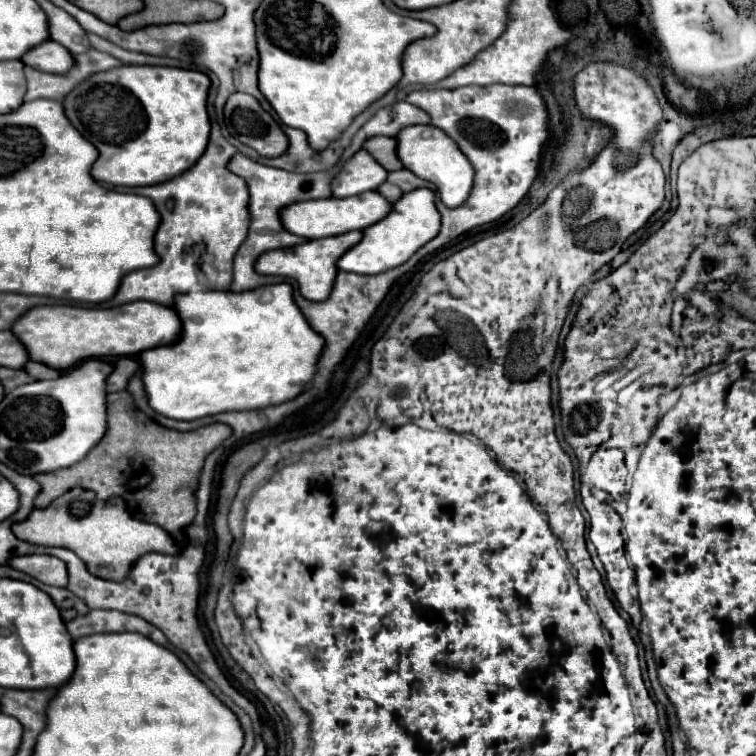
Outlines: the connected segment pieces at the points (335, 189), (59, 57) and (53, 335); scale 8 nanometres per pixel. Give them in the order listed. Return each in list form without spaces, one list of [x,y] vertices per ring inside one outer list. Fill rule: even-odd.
[[[360,149],[342,167],[342,171],[330,183],[332,197],[352,197],[364,191],[376,191],[386,181],[388,171],[380,167],[370,153]]]
[[[44,41],[38,47],[32,47],[30,51],[26,51],[26,55],[22,55],[20,59],[24,65],[30,65],[38,71],[46,71],[46,73],[66,73],[72,65],[74,59],[70,55],[70,51],[66,51],[66,47],[62,47],[60,43],[54,41]]]
[[[150,301],[124,303],[112,309],[90,309],[70,305],[32,307],[10,329],[30,351],[30,359],[64,371],[90,357],[138,355],[144,349],[174,343],[180,335],[180,319],[172,307]]]

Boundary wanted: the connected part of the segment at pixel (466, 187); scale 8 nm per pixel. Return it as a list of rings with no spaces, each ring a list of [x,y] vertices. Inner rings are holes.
[[[434,125],[404,127],[398,133],[396,143],[398,143],[398,159],[402,159],[404,169],[412,171],[424,181],[430,181],[436,187],[438,197],[446,207],[460,207],[468,199],[474,181],[472,165],[444,131],[438,131],[438,127]]]

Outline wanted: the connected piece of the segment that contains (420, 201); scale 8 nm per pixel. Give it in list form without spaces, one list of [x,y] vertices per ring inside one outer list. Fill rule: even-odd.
[[[414,189],[402,195],[398,203],[392,203],[390,215],[380,219],[378,223],[366,227],[362,231],[362,239],[358,245],[350,247],[340,259],[338,269],[360,273],[360,275],[376,275],[406,263],[422,245],[434,239],[440,231],[440,213],[434,205],[434,191],[430,189]]]

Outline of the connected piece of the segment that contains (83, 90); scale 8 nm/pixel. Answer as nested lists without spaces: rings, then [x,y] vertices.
[[[122,65],[110,71],[100,71],[78,83],[64,99],[64,113],[80,135],[98,149],[98,159],[92,163],[90,175],[96,181],[140,187],[158,185],[174,175],[186,171],[202,155],[208,135],[210,121],[206,113],[210,79],[196,69],[178,67],[150,67],[150,65]]]

